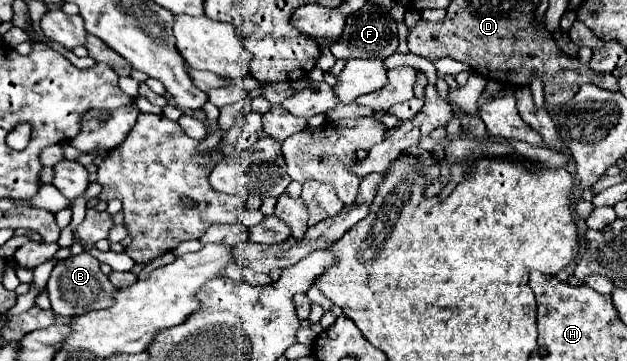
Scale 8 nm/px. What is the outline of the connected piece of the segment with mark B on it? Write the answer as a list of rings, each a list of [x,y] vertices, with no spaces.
[[[81,252],[77,256],[69,256],[65,260],[59,260],[53,266],[51,278],[47,282],[47,294],[49,294],[49,300],[51,300],[53,312],[57,316],[73,316],[73,314],[81,316],[81,314],[87,314],[91,310],[107,308],[103,304],[105,304],[105,300],[109,304],[113,304],[115,292],[117,292],[117,288],[101,272],[101,262],[95,256],[91,256],[89,252]]]

